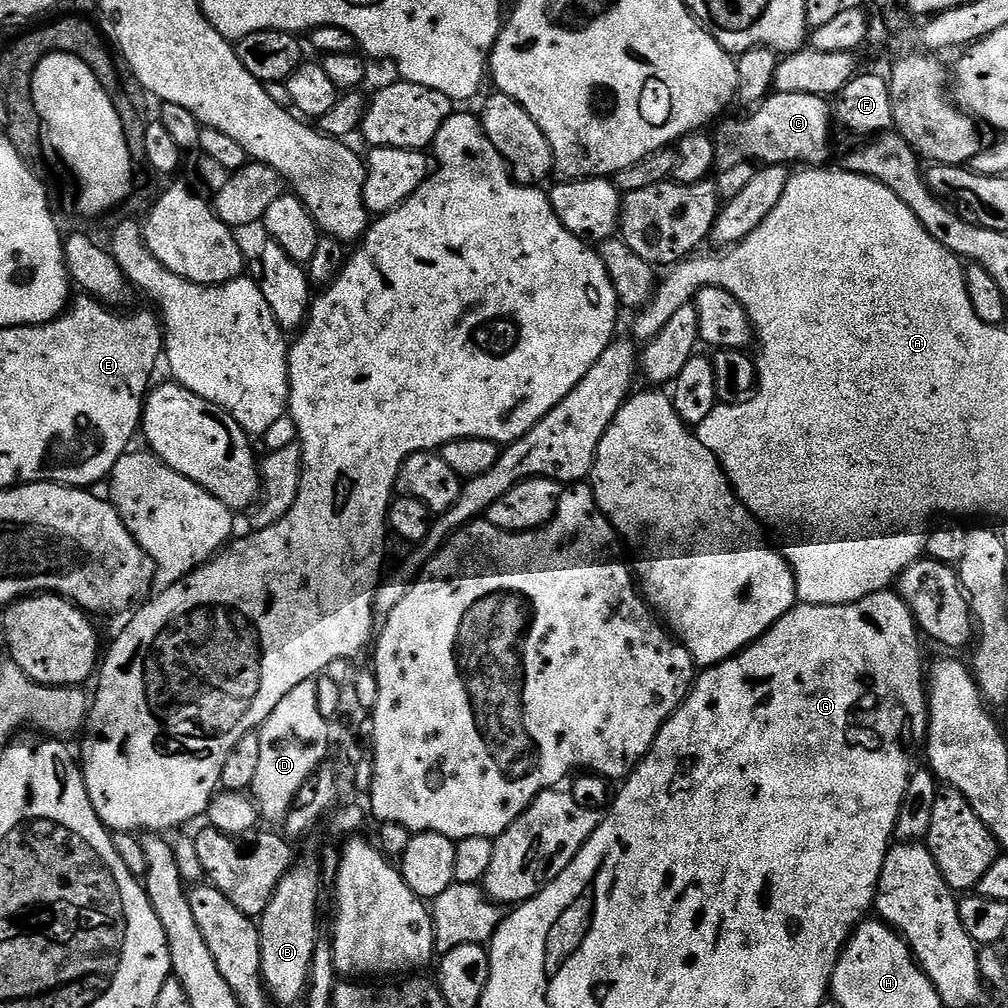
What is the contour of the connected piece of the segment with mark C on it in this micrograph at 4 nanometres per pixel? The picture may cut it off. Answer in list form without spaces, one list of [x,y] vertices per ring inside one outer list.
[[[773,91],[753,108],[756,109],[745,120],[728,120],[725,124],[715,125],[717,169],[723,170],[749,162],[759,162],[764,166],[792,166],[795,160],[801,160],[804,166],[824,166],[829,163],[834,112],[825,97]]]

